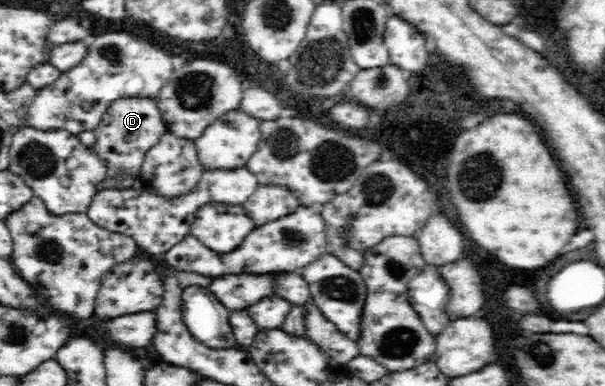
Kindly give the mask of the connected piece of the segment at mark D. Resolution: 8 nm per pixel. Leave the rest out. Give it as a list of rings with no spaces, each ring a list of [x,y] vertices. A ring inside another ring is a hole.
[[[129,96],[128,99],[116,99],[110,103],[103,113],[99,124],[93,129],[95,140],[88,147],[95,152],[98,158],[104,160],[110,178],[127,175],[132,183],[128,188],[139,188],[141,186],[141,167],[144,157],[154,145],[160,141],[160,137],[167,131],[163,116],[160,115],[156,98],[148,96]]]

